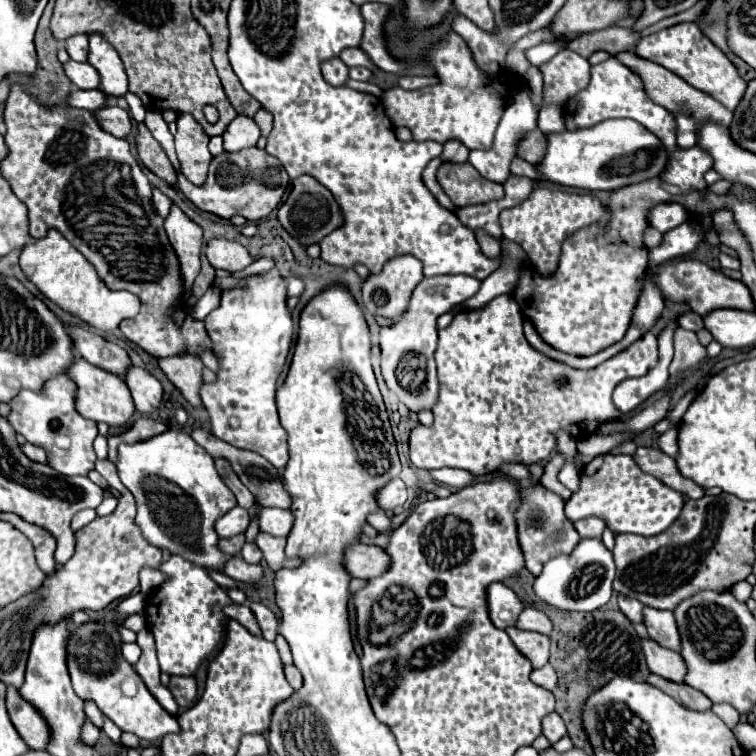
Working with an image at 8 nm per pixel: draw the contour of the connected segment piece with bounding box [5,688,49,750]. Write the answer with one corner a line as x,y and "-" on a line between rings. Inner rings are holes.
7,688
5,706
7,706
7,714
11,718
11,724
15,726
17,734
25,740
25,744
31,750
45,750
49,732
47,732
47,724
43,724
43,720
39,716
39,712
35,712
35,708
31,708
31,704
27,704
15,688

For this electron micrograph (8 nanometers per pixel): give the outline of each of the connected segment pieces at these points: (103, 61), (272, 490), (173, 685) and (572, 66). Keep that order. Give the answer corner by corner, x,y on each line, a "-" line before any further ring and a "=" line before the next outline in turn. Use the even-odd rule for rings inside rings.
91,34
89,36
89,42
91,42
91,48
89,48
89,64
101,76
99,90
107,98
125,96
127,94
127,74
125,74
125,66
121,62
119,54
99,34
=
195,430
191,434
193,440
197,440
211,456
213,460
217,458
225,458
233,472
239,476
239,480
249,488
249,492
255,496
255,504
261,504
261,506
273,506
273,508
289,508
291,506
291,500
287,500
287,492
283,492
283,482
281,482
281,476
277,474
275,468
271,468
271,464
267,464
267,460
263,460
263,456
251,452
251,450
239,450
223,440
217,440
211,432
205,432
205,430
=
171,676
171,682
167,686
175,698
175,702
181,708
189,708
195,702
197,696
197,684
193,676
=
565,48
549,62
541,64
541,74
545,80
545,104
557,102
565,104
571,96
581,92
589,84
589,62

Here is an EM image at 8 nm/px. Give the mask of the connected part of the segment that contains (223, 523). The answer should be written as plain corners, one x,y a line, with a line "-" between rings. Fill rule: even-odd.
235,506
215,522
215,532
219,534
219,538
231,538
235,534
243,534
247,526
249,526
247,510
241,506

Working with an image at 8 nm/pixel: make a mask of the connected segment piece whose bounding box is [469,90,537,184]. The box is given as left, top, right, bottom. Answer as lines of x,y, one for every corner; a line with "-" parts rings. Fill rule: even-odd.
515,90
505,112
503,112
503,118
497,126
497,132
495,132
495,140
493,140
493,146
489,150
471,150
469,154
469,162
473,164
473,168
487,180
491,182
497,182
497,184
503,184
511,172
509,172
509,164
511,160
515,158
515,146
519,142
519,138
523,138
525,132
529,130
535,130
537,128
537,110
535,106
531,104
527,92
523,90

